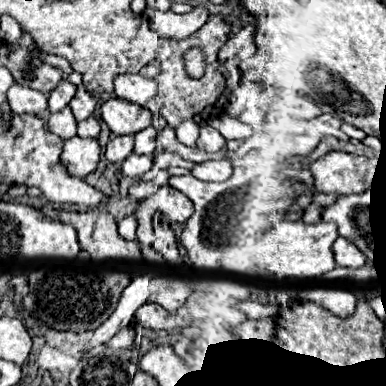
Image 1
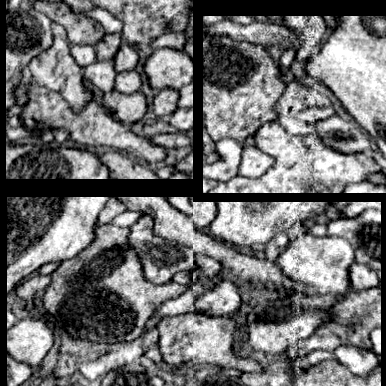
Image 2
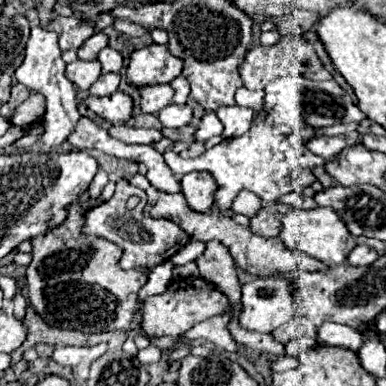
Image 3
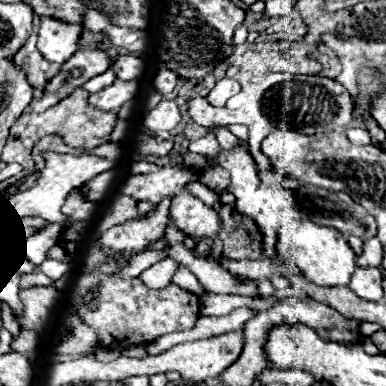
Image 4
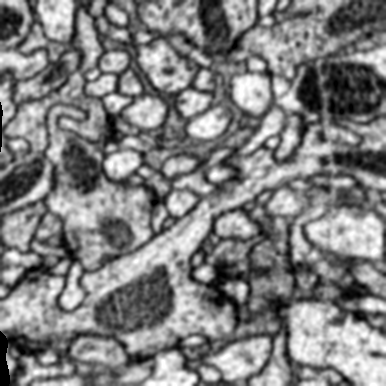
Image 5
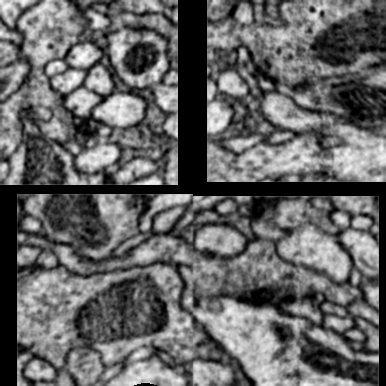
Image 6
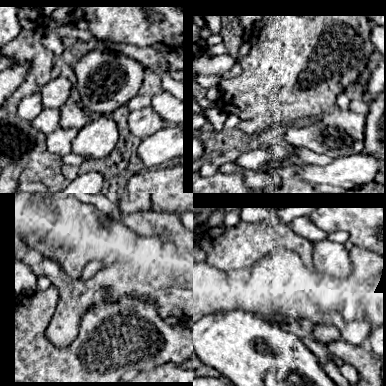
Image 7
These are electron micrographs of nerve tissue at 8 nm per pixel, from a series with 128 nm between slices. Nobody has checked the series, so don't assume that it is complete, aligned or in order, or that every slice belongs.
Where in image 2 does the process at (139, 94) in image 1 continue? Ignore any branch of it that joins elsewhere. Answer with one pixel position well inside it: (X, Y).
(171, 41)

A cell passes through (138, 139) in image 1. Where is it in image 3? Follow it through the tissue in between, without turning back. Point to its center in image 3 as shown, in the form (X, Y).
(182, 88)

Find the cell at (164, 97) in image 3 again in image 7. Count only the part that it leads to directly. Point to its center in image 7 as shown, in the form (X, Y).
(144, 124)

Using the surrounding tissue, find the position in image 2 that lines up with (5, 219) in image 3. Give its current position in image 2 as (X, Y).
(17, 236)

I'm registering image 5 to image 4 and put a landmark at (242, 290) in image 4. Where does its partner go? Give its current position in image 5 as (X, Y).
(279, 281)

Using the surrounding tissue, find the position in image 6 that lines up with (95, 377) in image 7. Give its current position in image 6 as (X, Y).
(93, 348)

